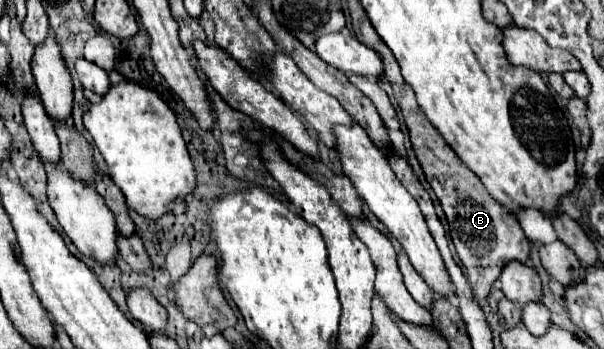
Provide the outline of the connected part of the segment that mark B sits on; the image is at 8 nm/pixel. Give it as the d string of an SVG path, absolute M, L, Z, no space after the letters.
M409 86L401 90L401 114L409 128L413 152L425 172L427 182L431 184L439 204L449 222L449 234L455 244L457 256L463 262L467 272L467 280L473 290L475 302L487 298L491 284L499 278L501 268L511 262L527 262L529 258L529 240L525 238L515 214L511 214L501 202L491 198L479 178L457 158L457 154L449 148L443 136L431 126L431 122L421 112L415 94Z

